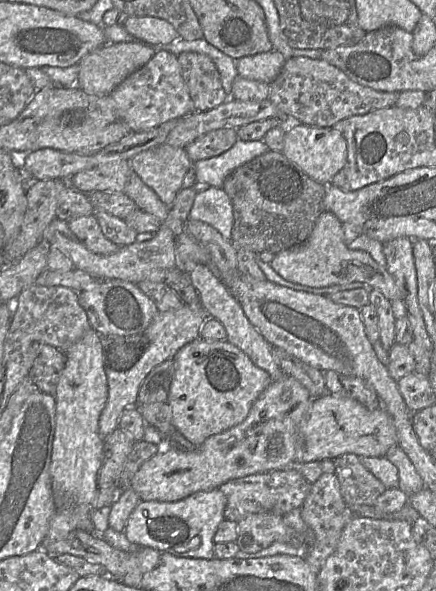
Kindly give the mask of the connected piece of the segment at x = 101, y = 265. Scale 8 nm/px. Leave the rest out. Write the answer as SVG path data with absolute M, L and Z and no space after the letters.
M58 218L46 228L42 240L63 251L72 261L74 268L100 279L116 278L135 284L142 281L164 282L168 271L179 266L175 236L163 223L150 240L122 246L109 255L95 254L88 250L72 233L67 222Z

